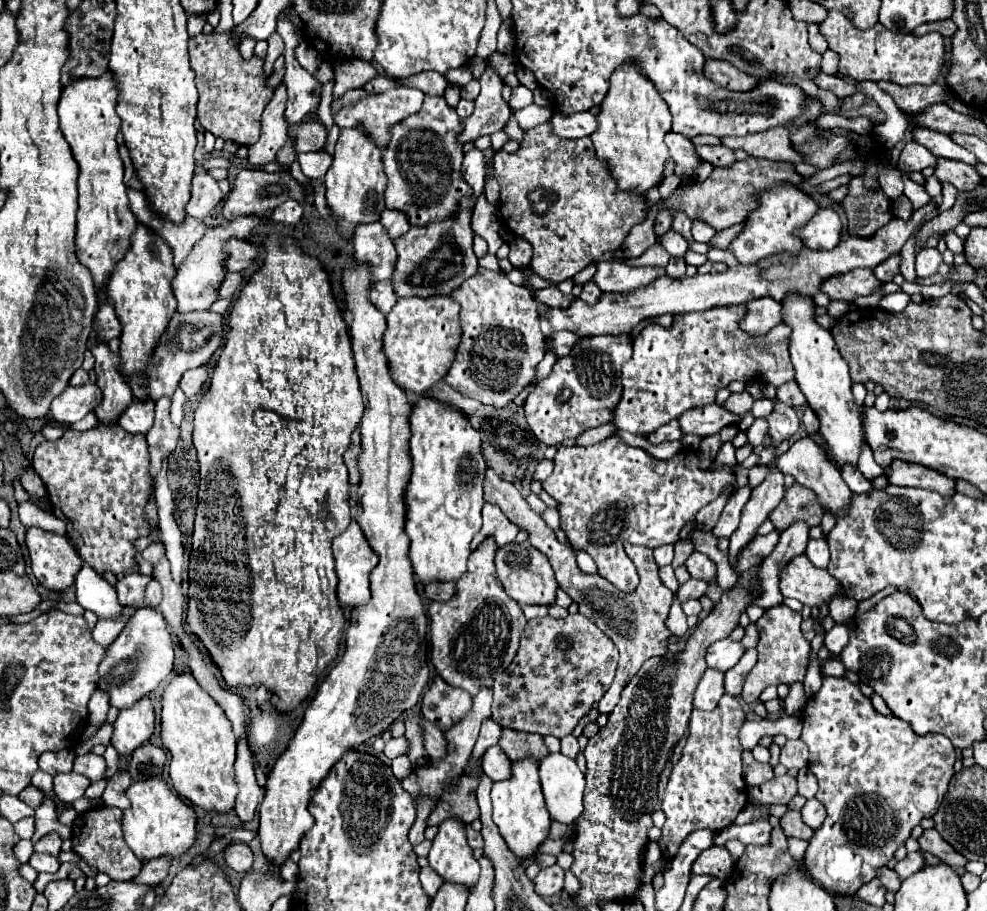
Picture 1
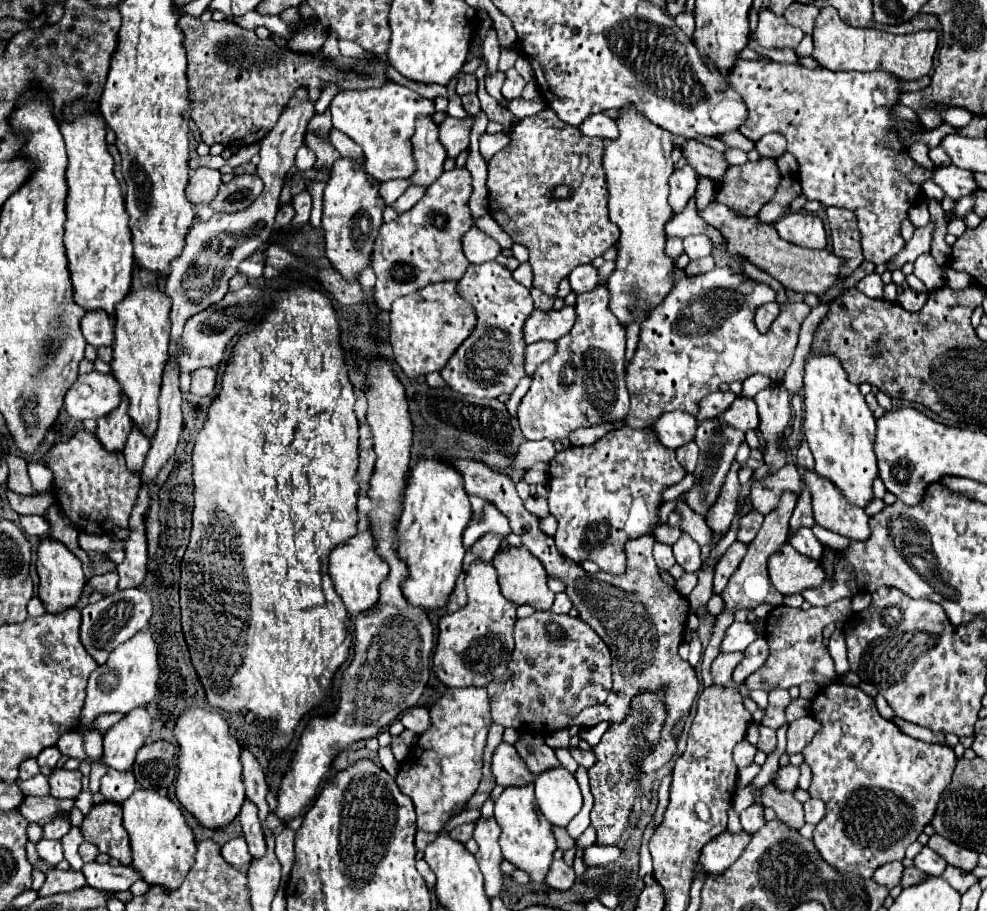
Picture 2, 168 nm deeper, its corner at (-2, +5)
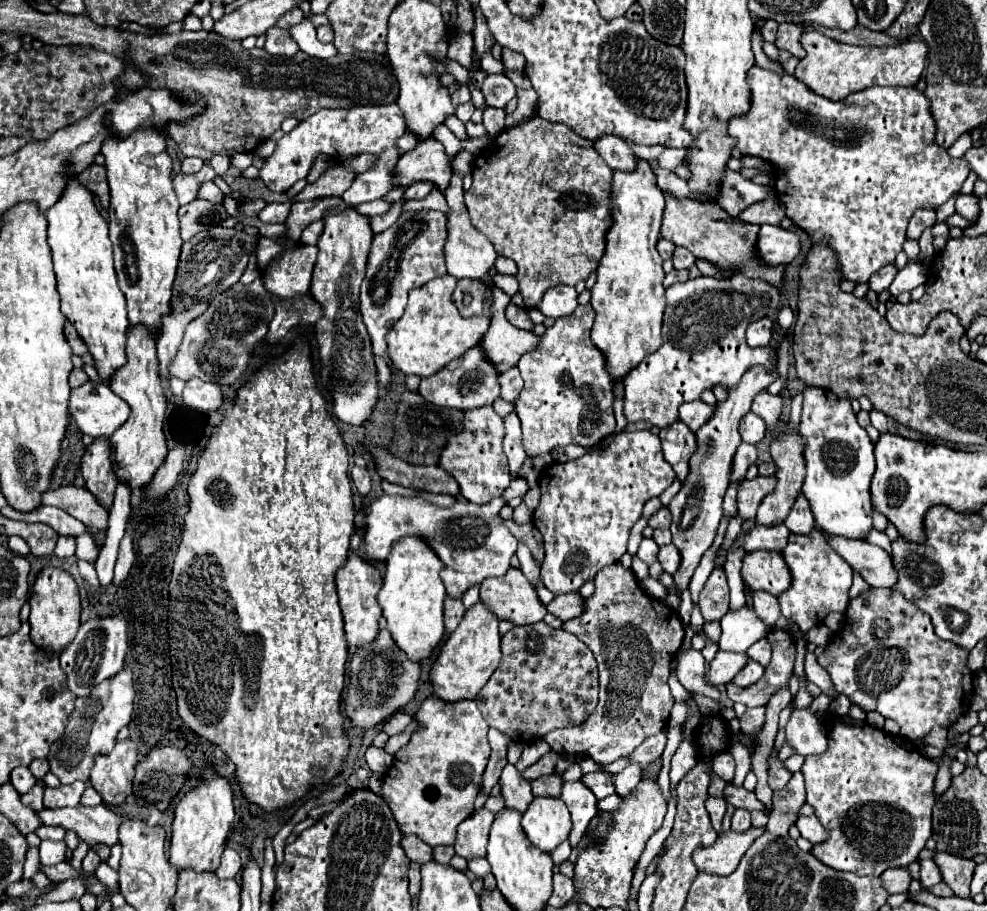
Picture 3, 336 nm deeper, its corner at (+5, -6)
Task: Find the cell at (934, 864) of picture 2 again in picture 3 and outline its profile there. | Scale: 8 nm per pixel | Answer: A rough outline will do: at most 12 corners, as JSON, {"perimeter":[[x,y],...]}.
{"perimeter":[[920,860],[920,884],[932,888],[942,880],[932,860]]}

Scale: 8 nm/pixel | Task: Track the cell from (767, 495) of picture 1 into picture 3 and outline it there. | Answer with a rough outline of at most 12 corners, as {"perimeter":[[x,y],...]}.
{"perimeter":[[762,390],[752,412],[774,426],[782,412],[780,396]]}

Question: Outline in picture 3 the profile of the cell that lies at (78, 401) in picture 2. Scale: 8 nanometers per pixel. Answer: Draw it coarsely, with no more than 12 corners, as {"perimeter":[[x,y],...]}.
{"perimeter":[[108,384],[72,390],[68,414],[82,434],[106,438],[130,408]]}

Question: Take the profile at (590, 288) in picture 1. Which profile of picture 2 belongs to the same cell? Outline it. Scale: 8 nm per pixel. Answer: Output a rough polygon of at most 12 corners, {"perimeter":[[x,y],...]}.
{"perimeter":[[605,287],[519,405],[527,439],[627,417],[625,329]]}

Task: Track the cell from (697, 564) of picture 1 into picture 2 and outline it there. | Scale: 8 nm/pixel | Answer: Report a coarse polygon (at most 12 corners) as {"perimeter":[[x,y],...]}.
{"perimeter":[[689,535],[673,545],[675,561],[685,571],[699,571],[699,545]]}

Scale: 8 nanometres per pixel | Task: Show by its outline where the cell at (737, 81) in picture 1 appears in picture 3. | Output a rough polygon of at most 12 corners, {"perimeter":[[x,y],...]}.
{"perimeter":[[754,66],[736,148],[868,282],[970,168],[928,98]]}

